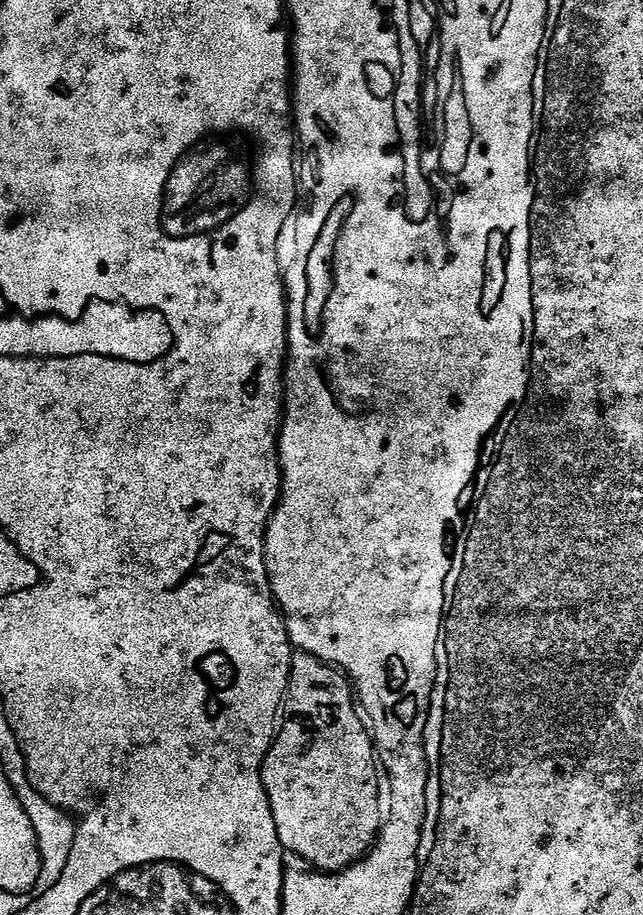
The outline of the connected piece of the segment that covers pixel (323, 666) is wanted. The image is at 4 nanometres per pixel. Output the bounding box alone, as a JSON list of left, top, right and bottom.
[260,650,382,872]

